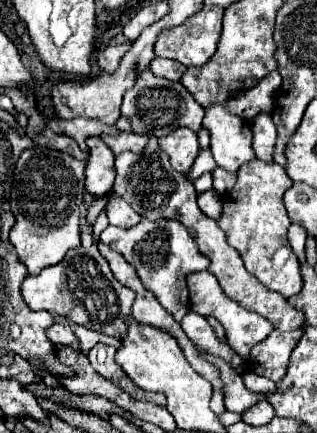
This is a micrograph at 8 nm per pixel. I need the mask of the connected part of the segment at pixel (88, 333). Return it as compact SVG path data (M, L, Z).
M72 324L72 330L80 342L80 348L82 352L88 352L92 346L96 346L98 342L104 342L104 344L110 344L114 348L120 346L120 340L118 338L112 338L112 336L106 336L106 334L100 334L100 332L94 332L90 328L84 328L84 326L78 326L78 324Z

